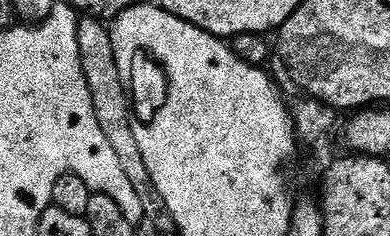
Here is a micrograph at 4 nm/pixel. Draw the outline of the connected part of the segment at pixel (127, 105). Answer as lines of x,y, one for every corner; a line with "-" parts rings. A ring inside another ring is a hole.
92,16
82,17
77,27
83,72
91,88
91,98
95,104
96,115
99,116
99,126
103,128
103,136
107,136
111,148
115,148
115,156
119,156
119,164
123,164
123,172
127,172
131,184
135,184
135,192
139,192
145,211
154,219
160,220
161,217
164,219
167,214
165,205
151,180
151,172
147,172
147,164
143,162
143,152
139,152
139,140
135,140
133,103
125,77
119,72
110,27
102,19

